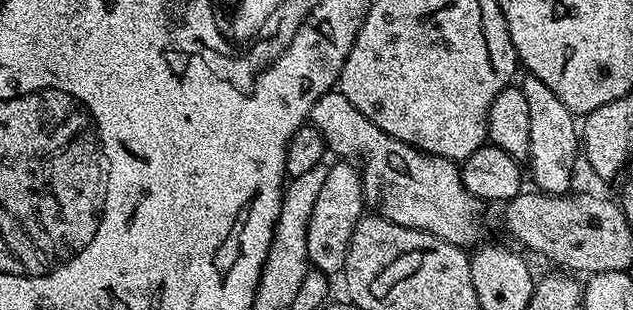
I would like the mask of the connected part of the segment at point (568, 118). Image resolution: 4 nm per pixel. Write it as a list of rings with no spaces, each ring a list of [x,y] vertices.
[[[527,74],[525,78],[526,80],[521,80],[520,86],[528,105],[528,133],[530,134],[529,178],[530,175],[534,178],[535,185],[533,186],[539,192],[545,192],[548,195],[565,195],[574,187],[572,186],[574,183],[574,166],[577,165],[578,159],[580,163],[579,124],[576,122],[576,116],[568,109],[568,105],[564,105],[564,101],[560,101],[560,97],[556,97],[556,93],[552,93],[552,89],[548,89],[548,85],[544,85],[544,81],[540,81],[535,75],[531,74]]]

